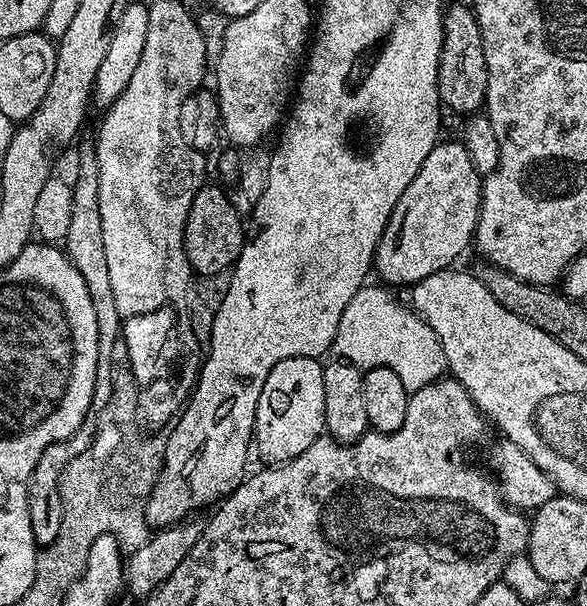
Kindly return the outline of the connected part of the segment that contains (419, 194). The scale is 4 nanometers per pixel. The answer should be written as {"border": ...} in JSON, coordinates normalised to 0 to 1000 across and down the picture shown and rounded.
{"border":[[[748,231],[736,249],[729,249],[729,262],[716,269],[709,295],[702,295],[688,322],[681,322],[681,335],[675,335],[654,375],[654,388],[647,388],[635,449],[646,450],[659,472],[704,474],[709,465],[729,460],[729,454],[768,442],[779,432],[773,429],[794,409],[799,413],[807,396],[823,297],[785,231]]]}

